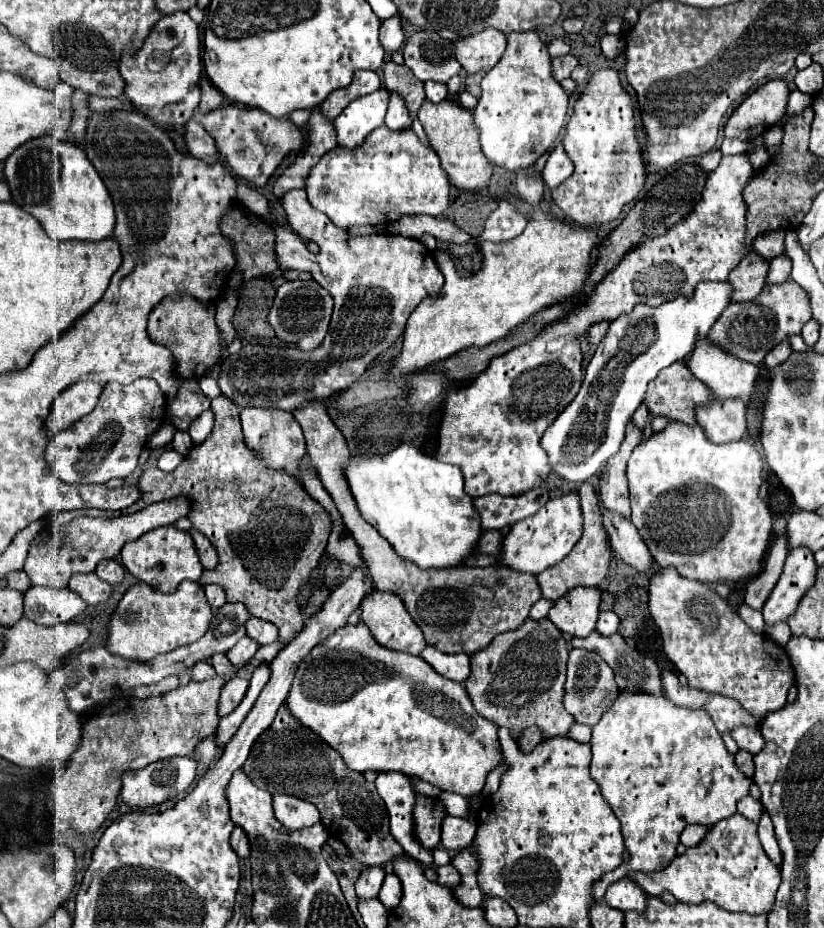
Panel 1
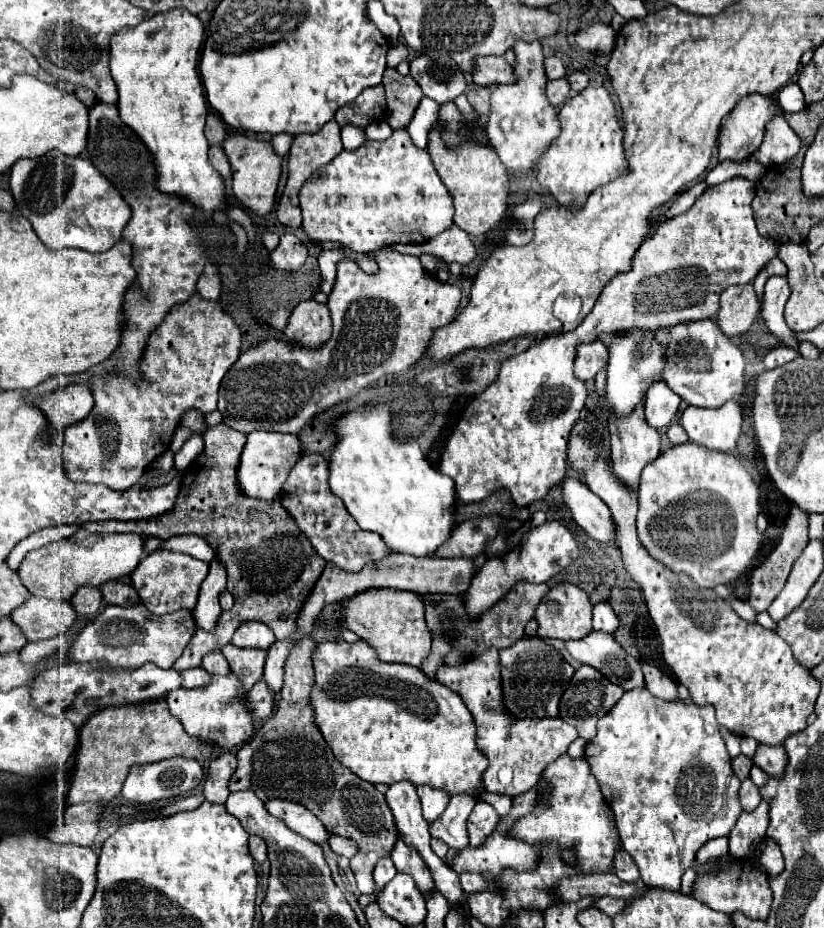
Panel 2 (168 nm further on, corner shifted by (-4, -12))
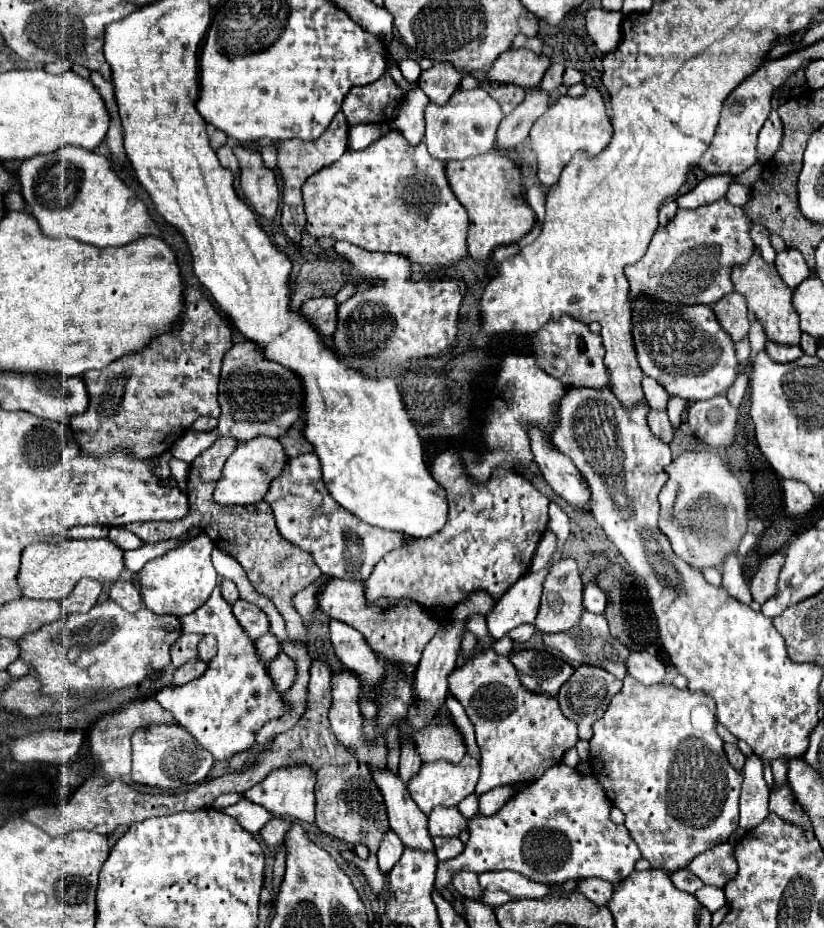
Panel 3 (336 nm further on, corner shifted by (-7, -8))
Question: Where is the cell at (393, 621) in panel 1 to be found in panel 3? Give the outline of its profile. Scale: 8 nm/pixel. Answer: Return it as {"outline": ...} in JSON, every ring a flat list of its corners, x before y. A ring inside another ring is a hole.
{"outline":[[330,578,320,586,316,600,320,612,348,626,354,626,358,632,362,632,362,636,366,638,366,642,372,646,374,652,392,662,418,664,424,646,430,642,430,638,436,634,440,626,430,612,422,610,416,602,410,600,400,600,398,604,392,604,390,600,382,598,376,604,368,604,364,598,364,584,356,580]]}

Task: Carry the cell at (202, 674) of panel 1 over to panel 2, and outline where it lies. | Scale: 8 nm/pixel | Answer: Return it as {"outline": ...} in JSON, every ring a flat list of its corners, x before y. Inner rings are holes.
{"outline":[[189,668,181,672,183,676,183,686,185,688,205,688,211,682,211,674,205,672,203,668]]}

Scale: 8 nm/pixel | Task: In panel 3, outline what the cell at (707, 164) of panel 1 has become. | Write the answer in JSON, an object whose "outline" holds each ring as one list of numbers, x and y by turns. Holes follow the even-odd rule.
{"outline":[[670,200,670,202,666,202,662,208,660,208,660,228,664,228,666,224,668,224,668,220,676,214,676,210,678,210,678,206,676,206,676,202,674,200]]}

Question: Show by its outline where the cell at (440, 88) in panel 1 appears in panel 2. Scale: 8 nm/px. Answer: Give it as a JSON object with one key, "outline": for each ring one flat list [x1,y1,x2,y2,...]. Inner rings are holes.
{"outline":[[423,98,415,110,411,124,407,126,407,132,417,148,427,146,427,134,431,126,437,122,437,118,439,118,439,104,433,102,431,98]]}

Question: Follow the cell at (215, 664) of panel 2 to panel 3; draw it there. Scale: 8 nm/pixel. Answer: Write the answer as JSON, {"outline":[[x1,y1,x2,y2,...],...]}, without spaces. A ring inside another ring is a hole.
{"outline":[[202,636,198,642,198,656,204,662,210,662,216,656,216,638,214,636]]}

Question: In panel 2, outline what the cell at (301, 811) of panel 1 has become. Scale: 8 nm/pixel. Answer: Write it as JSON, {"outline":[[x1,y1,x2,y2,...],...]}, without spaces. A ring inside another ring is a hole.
{"outline":[[271,800,271,802,265,802,265,808,275,818,283,820,299,836,317,844,325,844,329,840,329,832,325,830,325,826,321,826,321,820,309,814,305,806,289,802,289,800]]}

